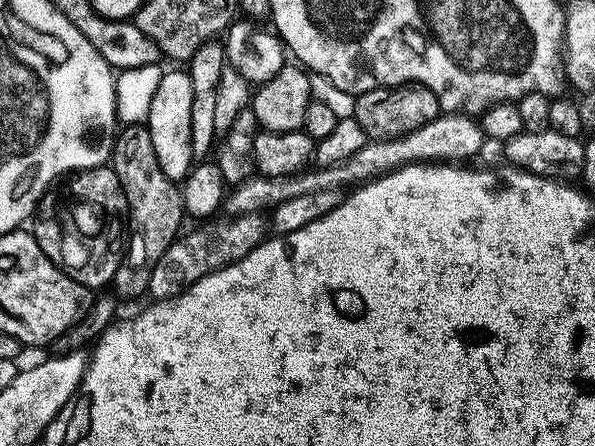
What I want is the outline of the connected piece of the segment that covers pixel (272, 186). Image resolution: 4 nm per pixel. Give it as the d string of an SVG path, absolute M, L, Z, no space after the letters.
M449 112L436 116L430 122L426 122L426 126L422 126L405 136L399 136L393 140L366 142L362 146L362 150L358 150L348 160L335 164L332 168L305 170L295 172L292 176L253 175L252 179L244 180L241 184L235 185L227 193L226 208L229 208L227 211L232 214L271 210L277 208L282 202L286 202L286 198L294 198L297 194L308 194L310 190L340 188L354 180L366 182L379 174L411 162L434 162L437 160L468 162L471 161L468 160L471 156L479 154L483 144L486 144L485 134L471 115Z

